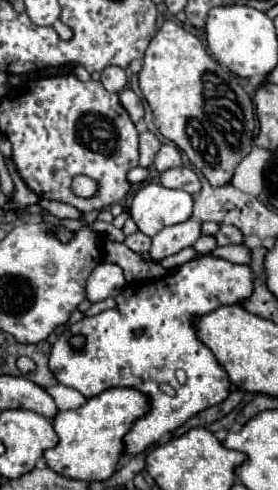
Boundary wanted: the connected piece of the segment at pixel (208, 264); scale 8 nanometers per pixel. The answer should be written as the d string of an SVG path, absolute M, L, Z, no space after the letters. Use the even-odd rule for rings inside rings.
M209 255L191 259L189 263L181 265L179 271L167 273L165 277L169 277L169 279L161 277L157 281L129 283L117 295L117 307L115 309L101 311L95 317L83 317L79 323L67 327L67 331L53 345L51 357L49 357L49 367L55 375L55 379L61 385L79 391L87 399L91 399L91 397L95 397L95 395L111 389L111 387L137 389L149 399L149 411L143 417L139 417L133 423L133 427L129 429L129 433L123 437L123 453L129 453L129 455L143 453L145 449L149 449L151 445L159 443L169 433L173 433L177 427L181 427L189 417L197 415L199 411L203 411L211 405L219 405L229 395L231 381L229 381L225 369L213 357L213 353L197 339L195 329L191 325L191 315L193 317L205 315L205 313L215 311L221 305L235 305L241 299L251 295L251 285L253 285L253 273L251 273L249 265L233 265L229 261L215 259L215 257L209 257ZM75 333L81 333L87 339L83 353L73 353L69 343L67 343L69 337L75 335ZM177 369L183 369L187 373L187 381L183 385L175 377ZM161 383L173 385L177 395L167 397L159 387Z

